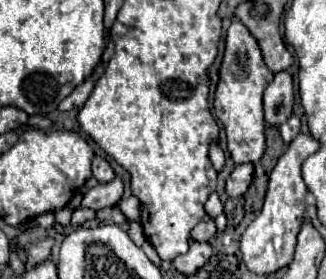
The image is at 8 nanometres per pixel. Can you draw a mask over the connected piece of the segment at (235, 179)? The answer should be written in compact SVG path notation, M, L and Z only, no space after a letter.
M248 162L248 164L238 164L238 166L232 170L230 178L226 180L226 194L228 194L230 198L242 196L242 194L248 190L250 182L252 182L252 174L254 174L254 166L252 166L250 162Z

